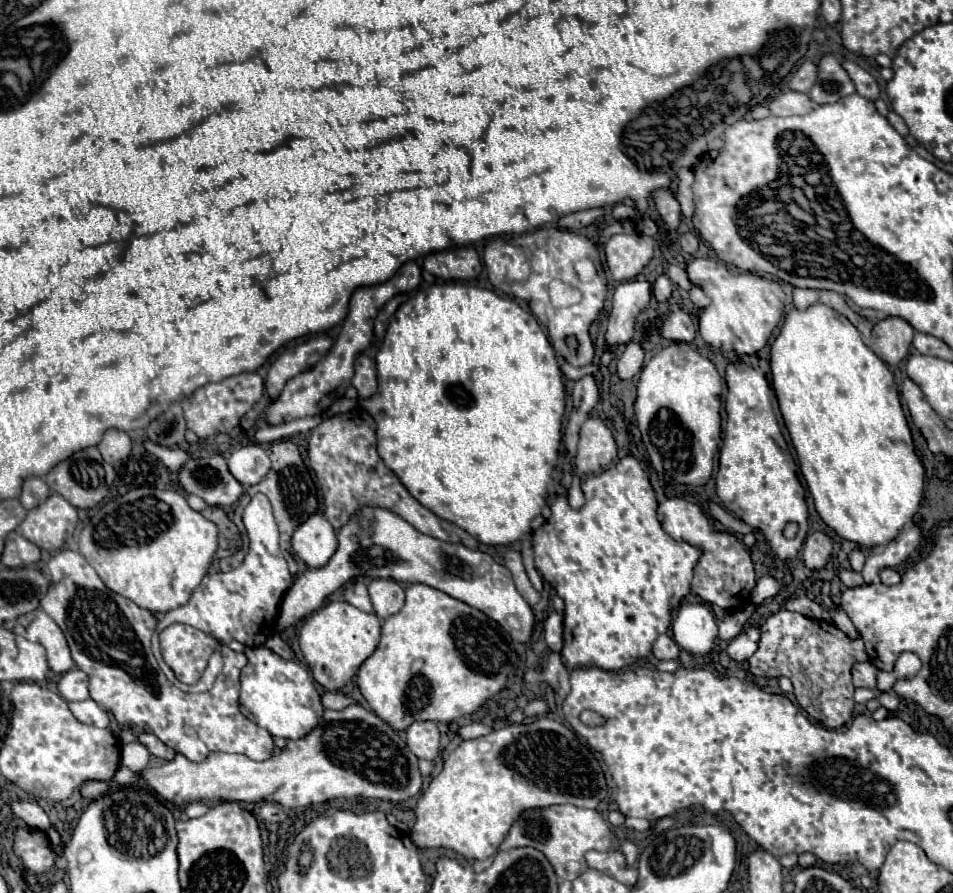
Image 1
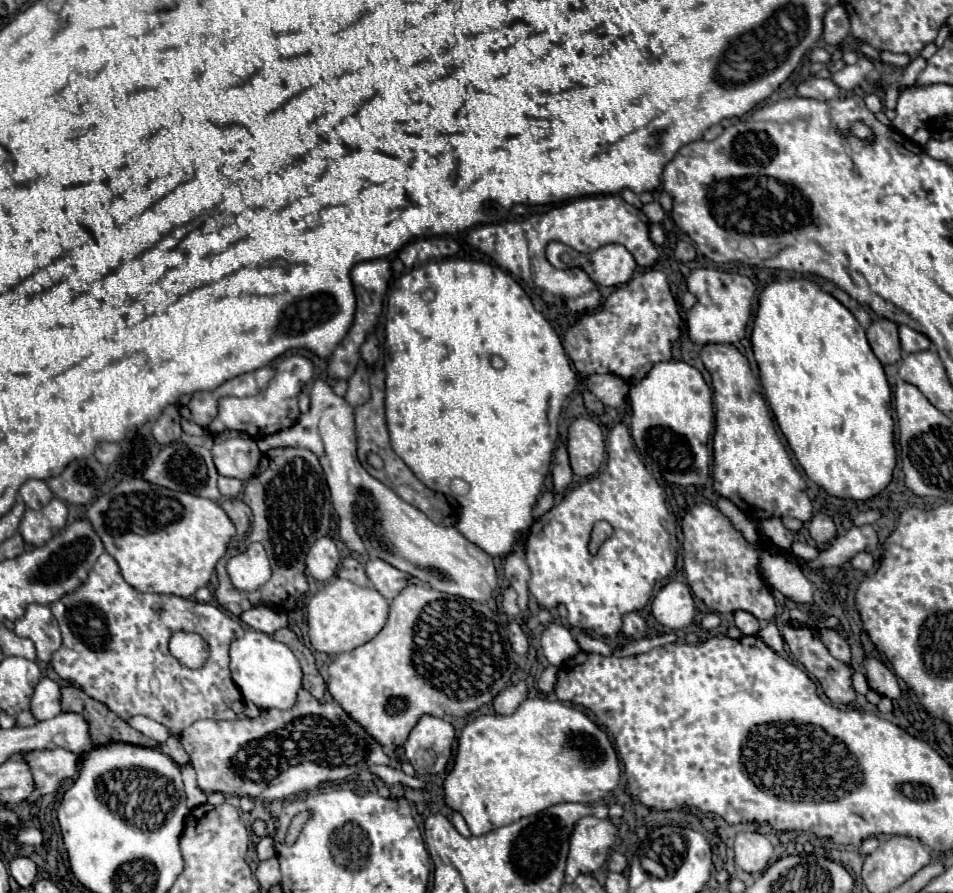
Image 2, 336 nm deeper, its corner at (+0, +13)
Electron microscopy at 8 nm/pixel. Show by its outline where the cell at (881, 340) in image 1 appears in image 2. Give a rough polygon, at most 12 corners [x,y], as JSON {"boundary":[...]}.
{"boundary":[[886,318],[866,330],[882,364],[902,358],[898,326]]}

